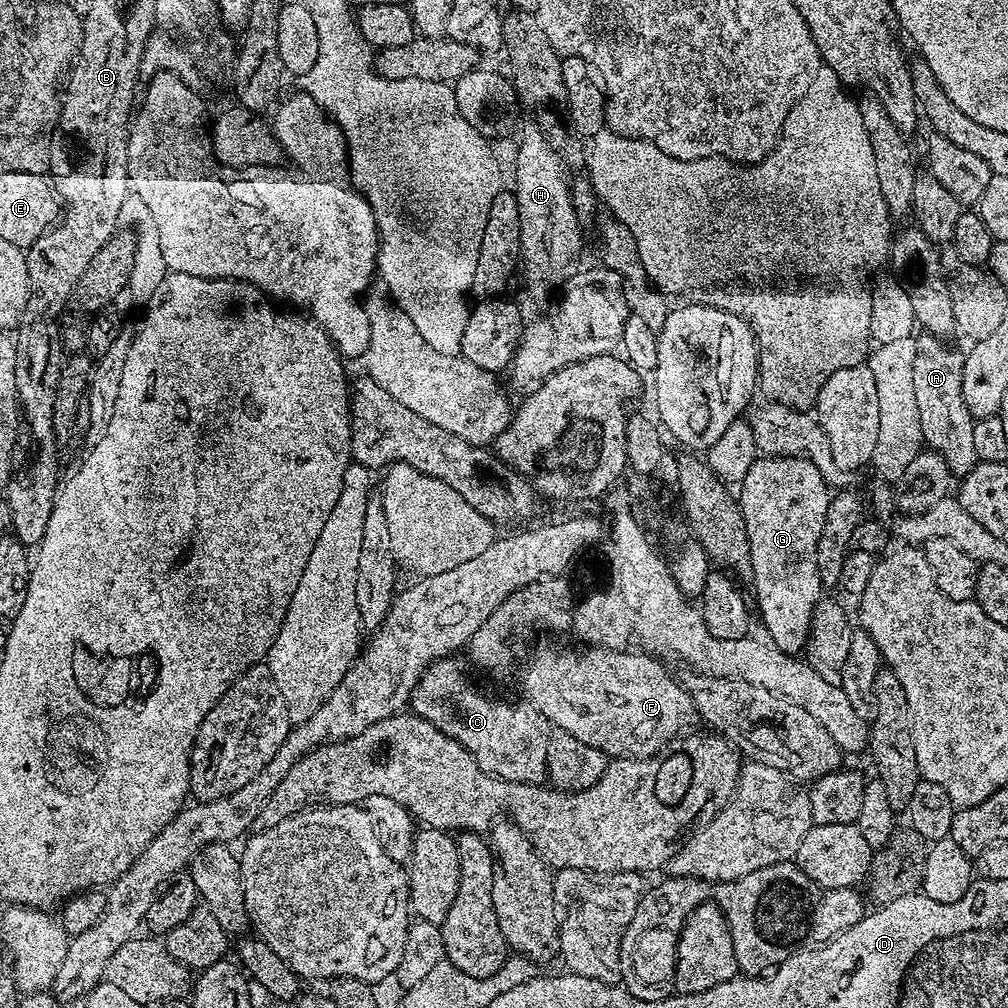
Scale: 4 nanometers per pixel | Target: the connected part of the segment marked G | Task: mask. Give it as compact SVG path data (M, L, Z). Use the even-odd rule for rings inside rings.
M799 456L757 458L738 485L741 516L749 538L750 580L756 583L767 637L788 655L803 651L813 606L822 598L815 555L829 499L830 485L814 462Z

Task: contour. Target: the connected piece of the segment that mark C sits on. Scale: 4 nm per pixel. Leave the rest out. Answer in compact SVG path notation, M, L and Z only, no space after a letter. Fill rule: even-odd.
M455 659L435 660L420 676L416 689L412 691L410 708L415 715L426 722L438 726L450 738L454 738L492 776L497 776L519 784L544 784L546 780L546 765L550 759L548 753L548 736L544 733L546 721L527 703L507 704L504 700L495 700L484 692L476 692L474 685L468 681L468 676L455 664Z

